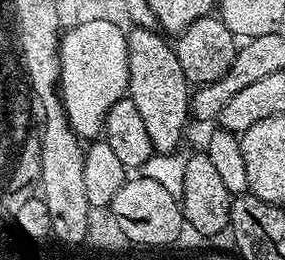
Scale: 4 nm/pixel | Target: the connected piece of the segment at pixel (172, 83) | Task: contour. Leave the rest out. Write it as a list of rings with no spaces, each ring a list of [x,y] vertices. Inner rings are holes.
[[[152,28],[128,29],[127,62],[129,63],[129,86],[127,99],[135,102],[139,114],[143,114],[143,127],[153,143],[154,153],[173,154],[178,151],[181,138],[185,134],[185,126],[191,122],[189,101],[191,85],[183,74],[183,66],[179,66],[176,47],[164,40],[160,31]]]

